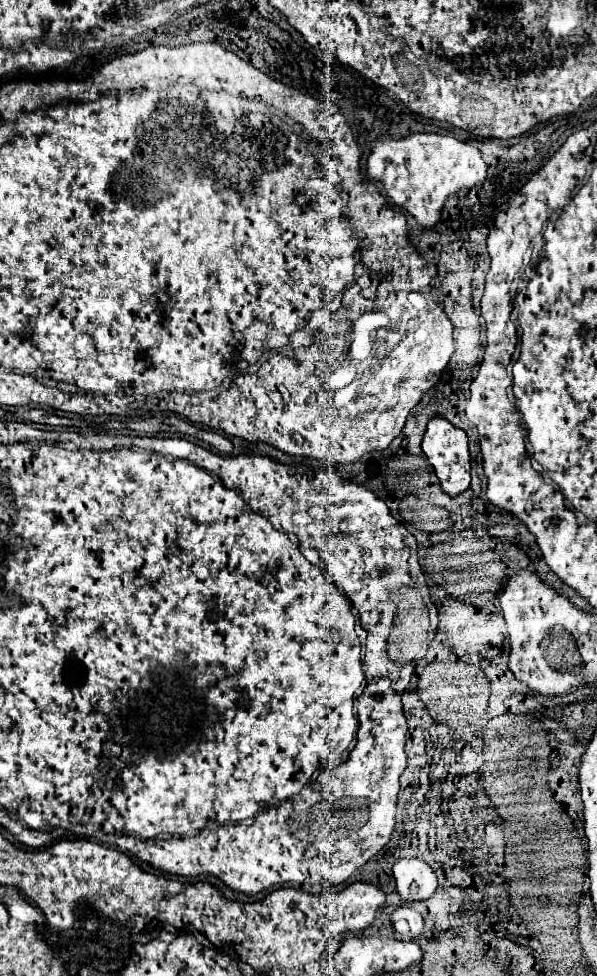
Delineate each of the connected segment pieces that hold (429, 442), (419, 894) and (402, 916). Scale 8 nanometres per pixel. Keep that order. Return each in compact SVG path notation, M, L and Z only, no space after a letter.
M432 419L428 423L428 429L424 433L422 439L422 451L428 457L430 465L434 467L442 491L448 493L450 497L458 497L460 493L464 493L470 487L470 453L468 453L468 437L462 429L450 425L446 419Z
M400 859L392 867L392 875L400 897L408 903L426 901L436 891L436 875L422 859Z
M410 907L396 909L392 915L392 927L396 931L396 937L402 941L414 941L422 929L424 929L424 919L418 911Z

